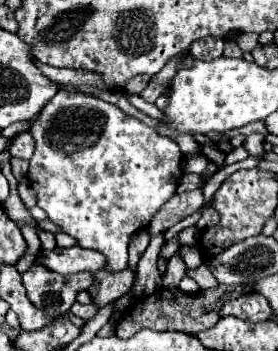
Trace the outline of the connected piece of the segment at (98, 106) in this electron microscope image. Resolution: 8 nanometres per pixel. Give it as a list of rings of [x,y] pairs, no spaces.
[[[60,89],[32,123],[30,135],[36,147],[30,159],[28,179],[36,191],[38,205],[48,213],[52,223],[76,237],[80,247],[104,253],[108,271],[126,269],[130,235],[144,229],[158,209],[176,193],[182,177],[182,151],[178,143],[136,117],[126,115],[116,105],[76,89]]]

